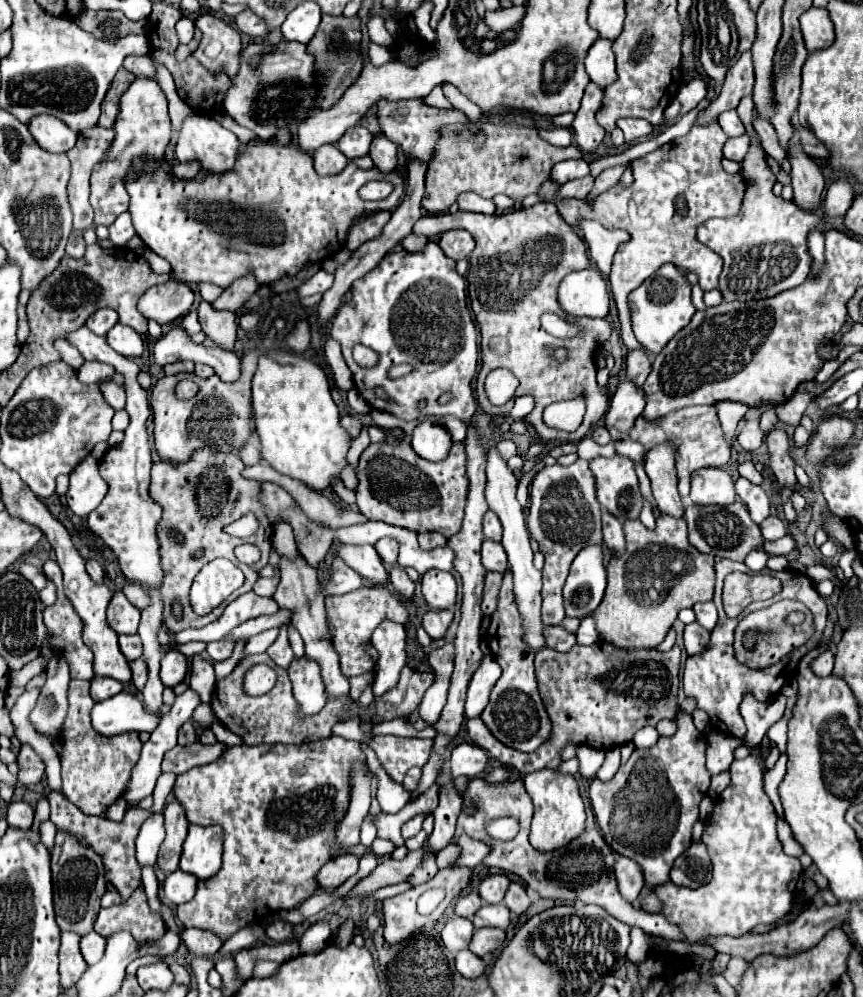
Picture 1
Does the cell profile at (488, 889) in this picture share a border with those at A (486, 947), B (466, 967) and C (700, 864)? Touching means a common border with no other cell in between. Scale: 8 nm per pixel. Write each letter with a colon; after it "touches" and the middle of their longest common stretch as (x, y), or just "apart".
A: apart
B: apart
C: apart

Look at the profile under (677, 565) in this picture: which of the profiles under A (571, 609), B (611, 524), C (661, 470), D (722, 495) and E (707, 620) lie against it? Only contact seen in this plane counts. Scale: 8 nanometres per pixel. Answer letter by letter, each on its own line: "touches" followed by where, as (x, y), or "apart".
A: touches (603, 593)
B: touches (625, 541)
C: touches (671, 515)
D: apart
E: touches (701, 601)

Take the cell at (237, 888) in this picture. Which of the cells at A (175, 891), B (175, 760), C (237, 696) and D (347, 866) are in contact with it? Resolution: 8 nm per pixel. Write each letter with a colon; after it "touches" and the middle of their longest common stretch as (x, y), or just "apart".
A: touches (193, 895)
B: touches (203, 764)
C: touches (274, 742)
D: touches (319, 869)

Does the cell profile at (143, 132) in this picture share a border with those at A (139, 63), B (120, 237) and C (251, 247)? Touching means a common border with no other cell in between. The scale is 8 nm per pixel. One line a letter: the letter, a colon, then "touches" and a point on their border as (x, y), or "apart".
A: touches (144, 76)
B: touches (116, 218)
C: touches (127, 189)

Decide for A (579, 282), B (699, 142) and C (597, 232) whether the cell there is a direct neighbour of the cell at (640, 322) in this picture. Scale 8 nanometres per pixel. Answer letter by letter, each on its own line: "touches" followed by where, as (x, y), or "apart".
A: apart
B: touches (636, 288)
C: apart

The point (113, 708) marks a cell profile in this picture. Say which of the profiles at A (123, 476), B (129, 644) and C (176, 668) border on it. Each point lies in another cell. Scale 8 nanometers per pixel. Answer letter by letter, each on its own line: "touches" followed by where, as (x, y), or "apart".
A: touches (149, 711)
B: apart
C: apart

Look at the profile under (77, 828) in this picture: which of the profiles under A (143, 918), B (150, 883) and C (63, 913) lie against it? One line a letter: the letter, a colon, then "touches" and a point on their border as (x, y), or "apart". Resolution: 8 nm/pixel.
A: touches (131, 893)
B: touches (140, 875)
C: touches (89, 848)

